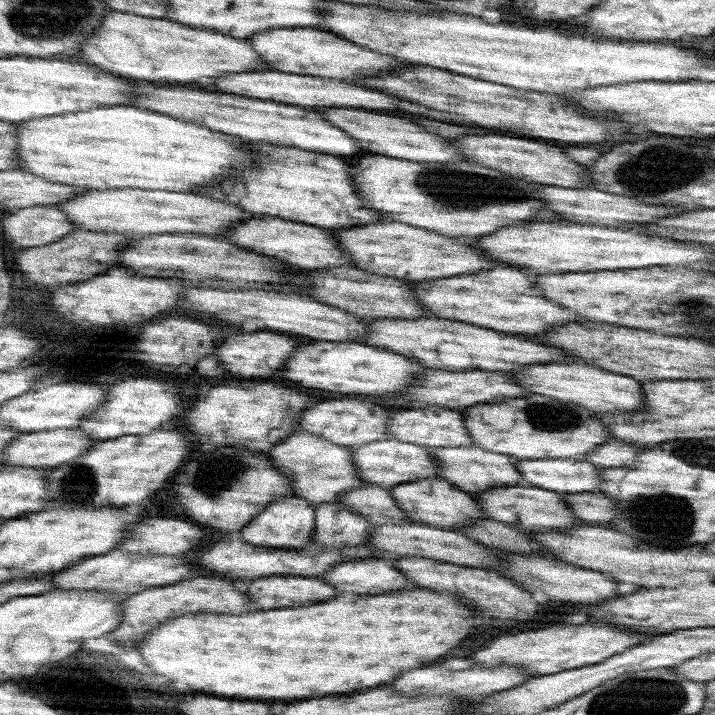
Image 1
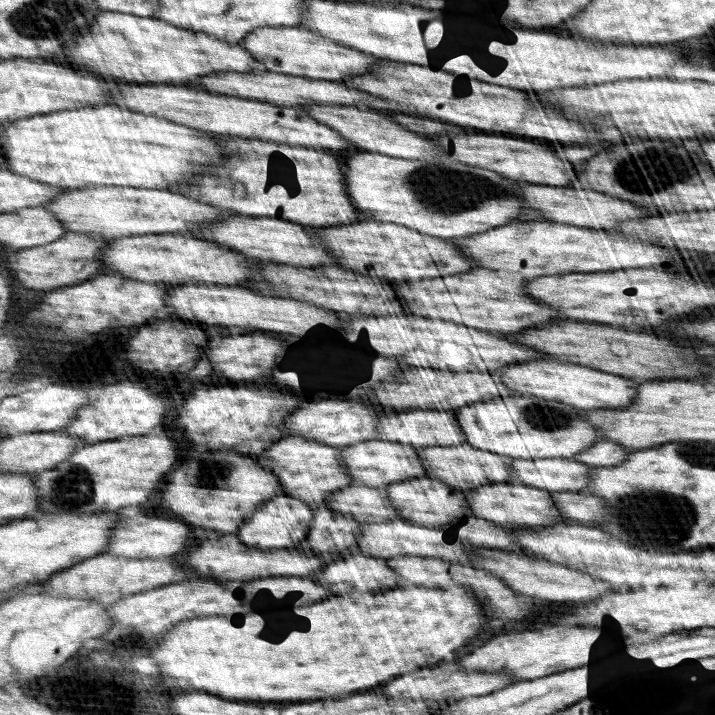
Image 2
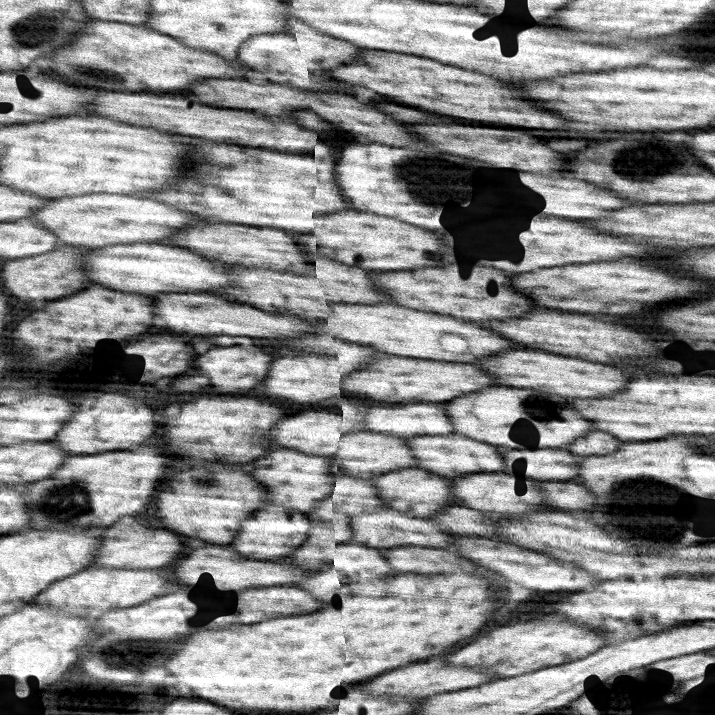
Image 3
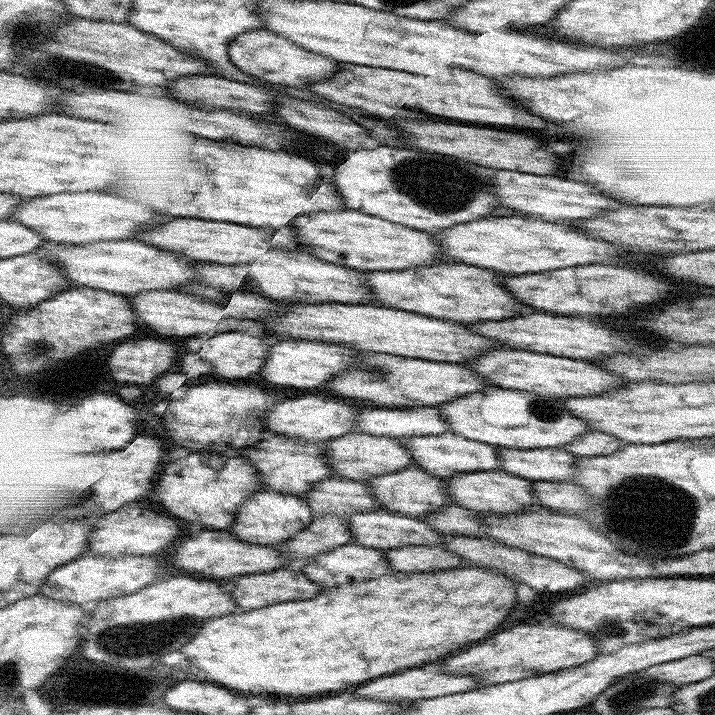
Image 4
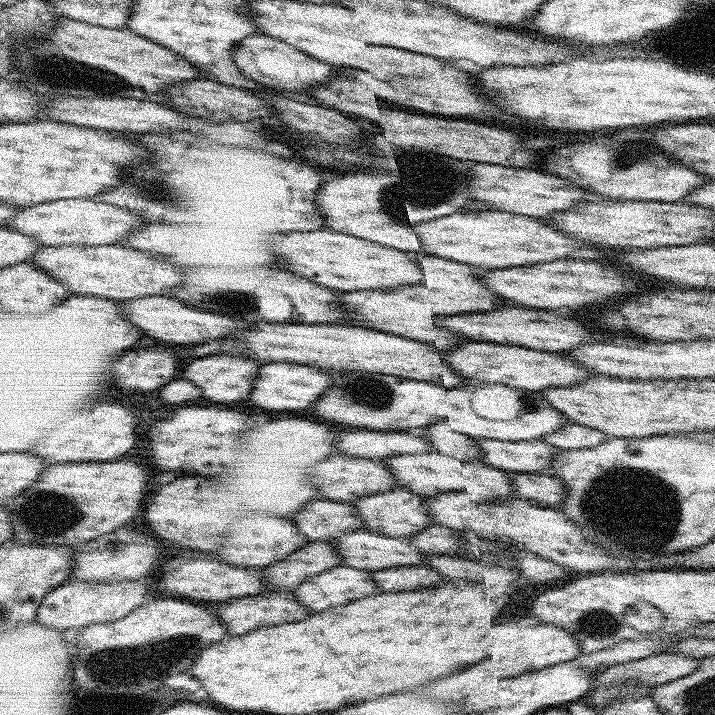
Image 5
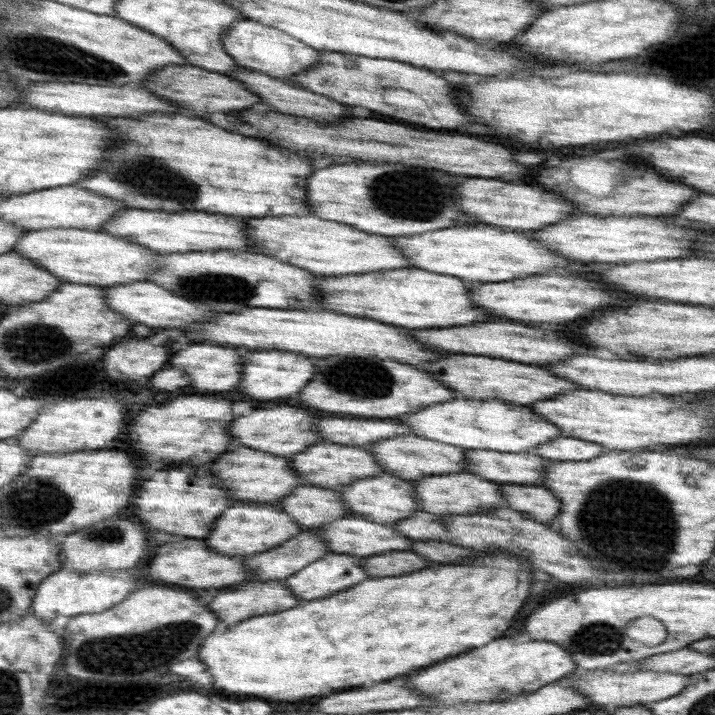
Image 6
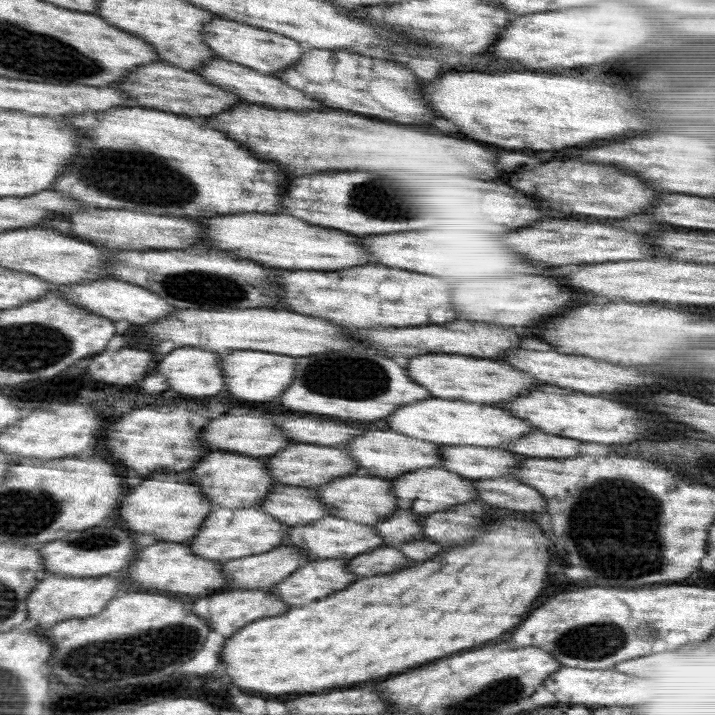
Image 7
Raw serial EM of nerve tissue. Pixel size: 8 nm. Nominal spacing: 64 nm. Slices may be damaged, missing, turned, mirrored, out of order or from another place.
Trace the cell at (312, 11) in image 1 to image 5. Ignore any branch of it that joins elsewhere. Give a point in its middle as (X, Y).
(166, 15)

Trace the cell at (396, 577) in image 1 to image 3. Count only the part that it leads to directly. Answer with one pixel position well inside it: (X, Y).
(344, 564)

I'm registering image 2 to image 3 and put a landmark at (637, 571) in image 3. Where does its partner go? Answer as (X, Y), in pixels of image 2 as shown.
(637, 580)

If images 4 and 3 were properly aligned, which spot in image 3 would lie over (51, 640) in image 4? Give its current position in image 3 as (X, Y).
(44, 657)

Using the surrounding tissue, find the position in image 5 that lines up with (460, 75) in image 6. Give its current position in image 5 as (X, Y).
(457, 61)

